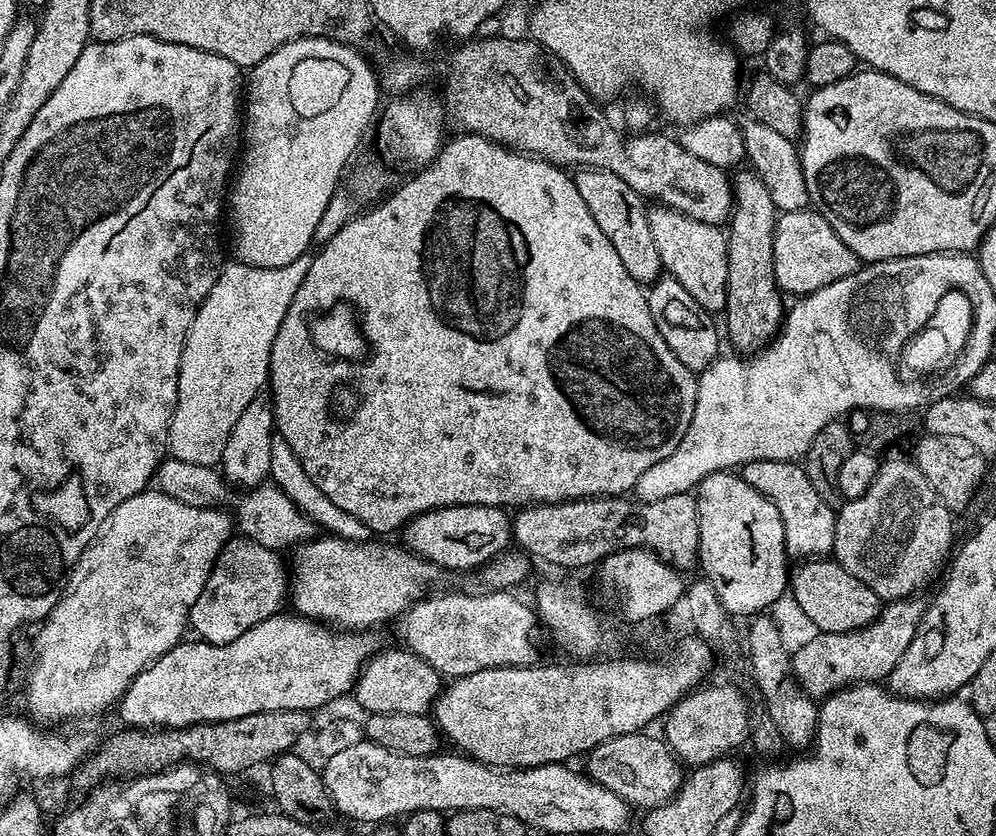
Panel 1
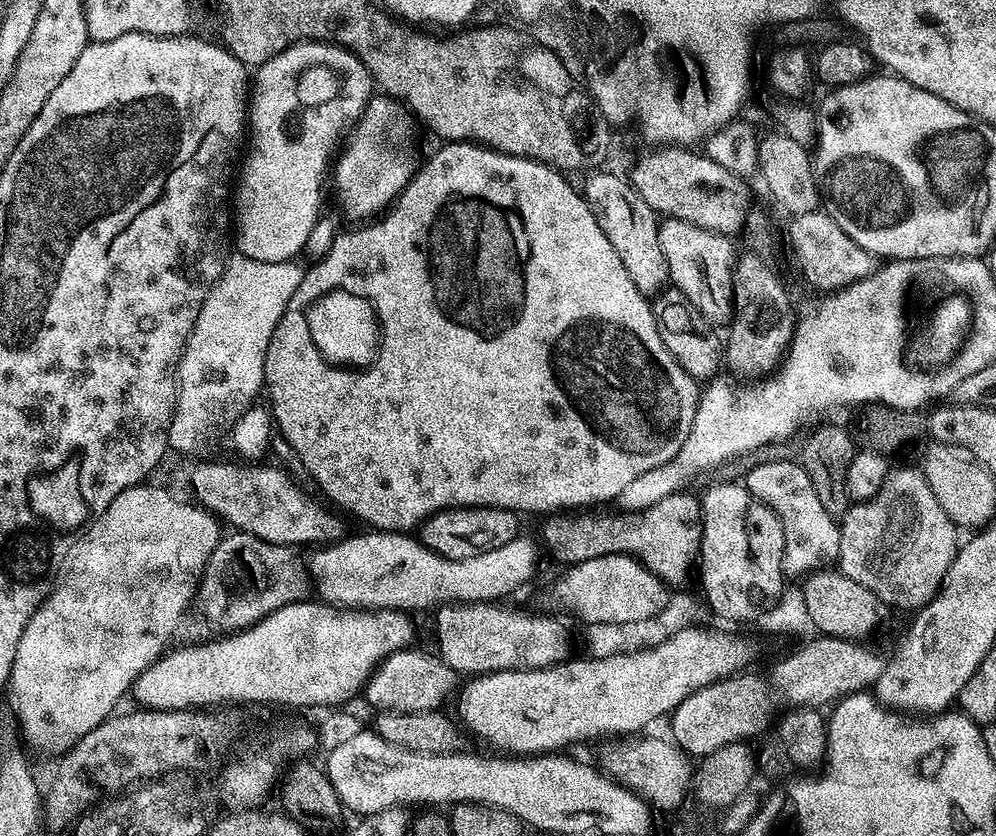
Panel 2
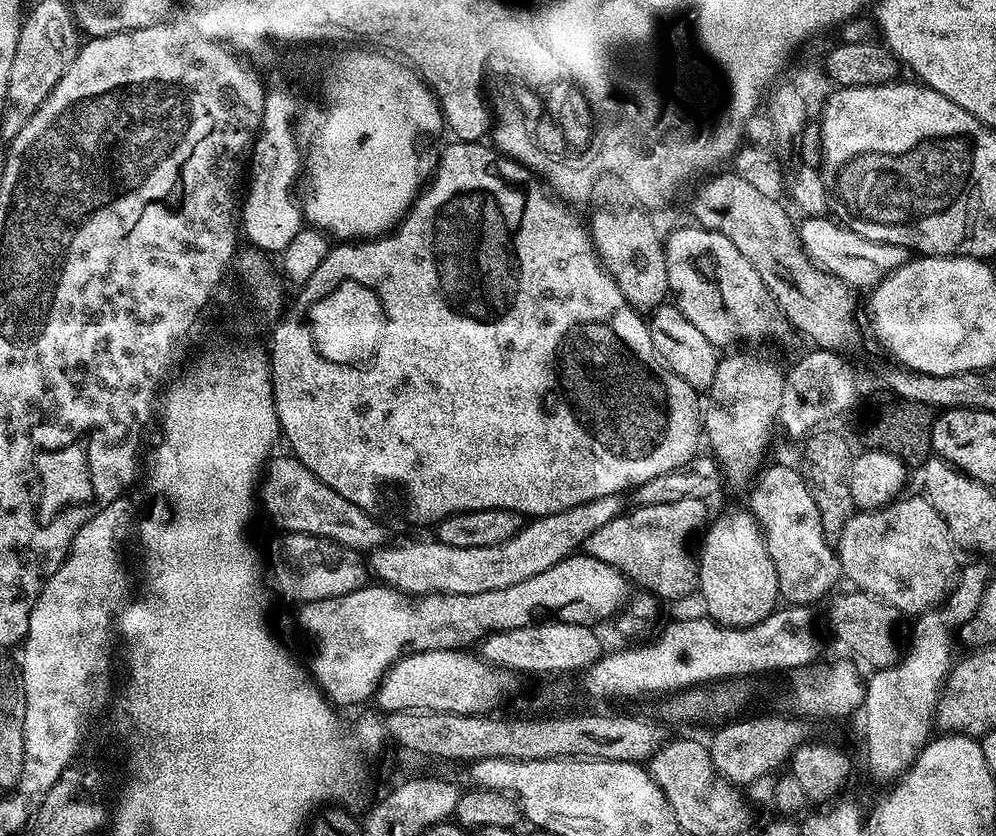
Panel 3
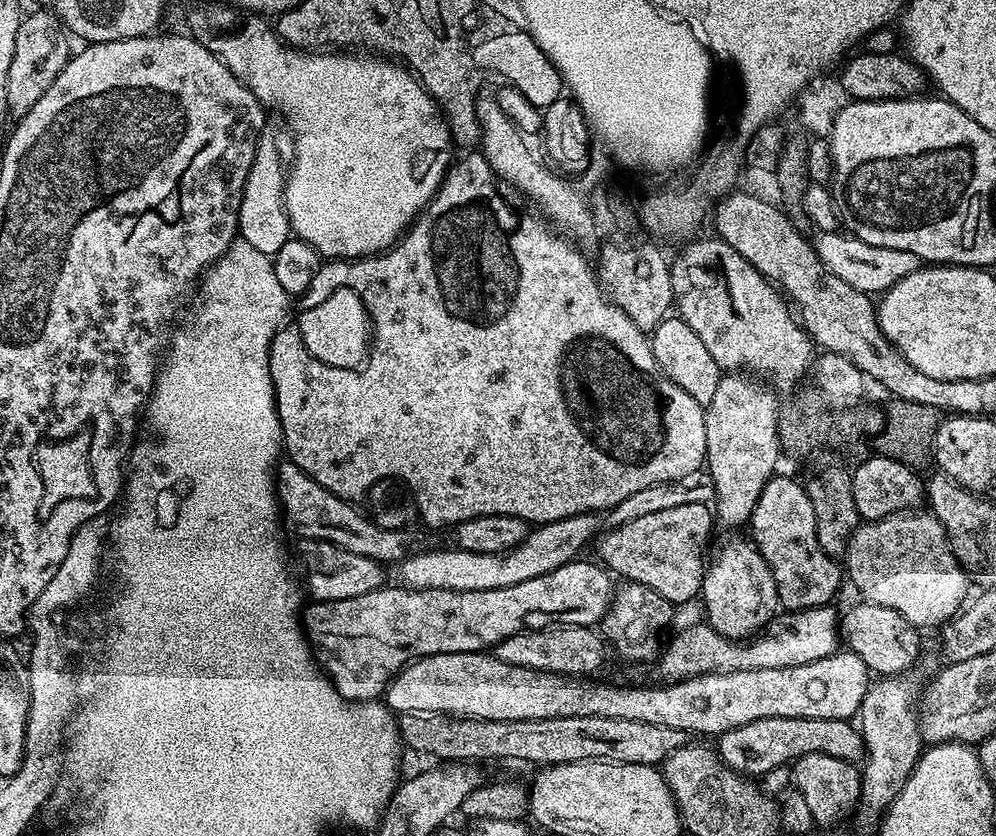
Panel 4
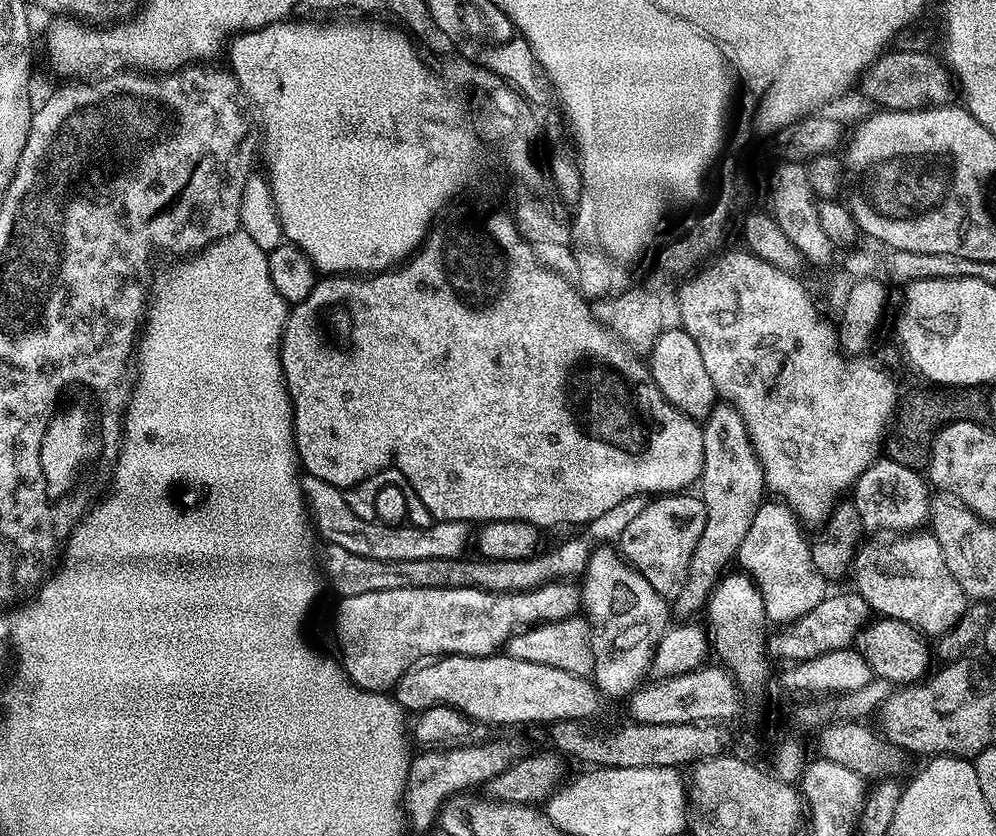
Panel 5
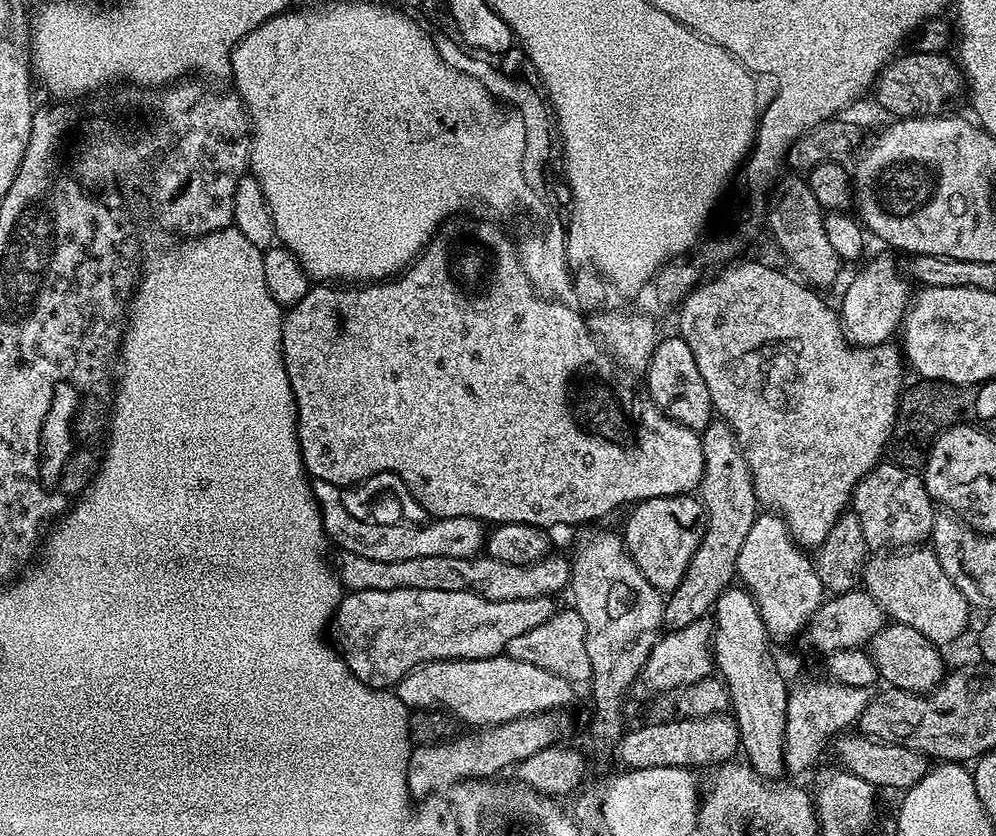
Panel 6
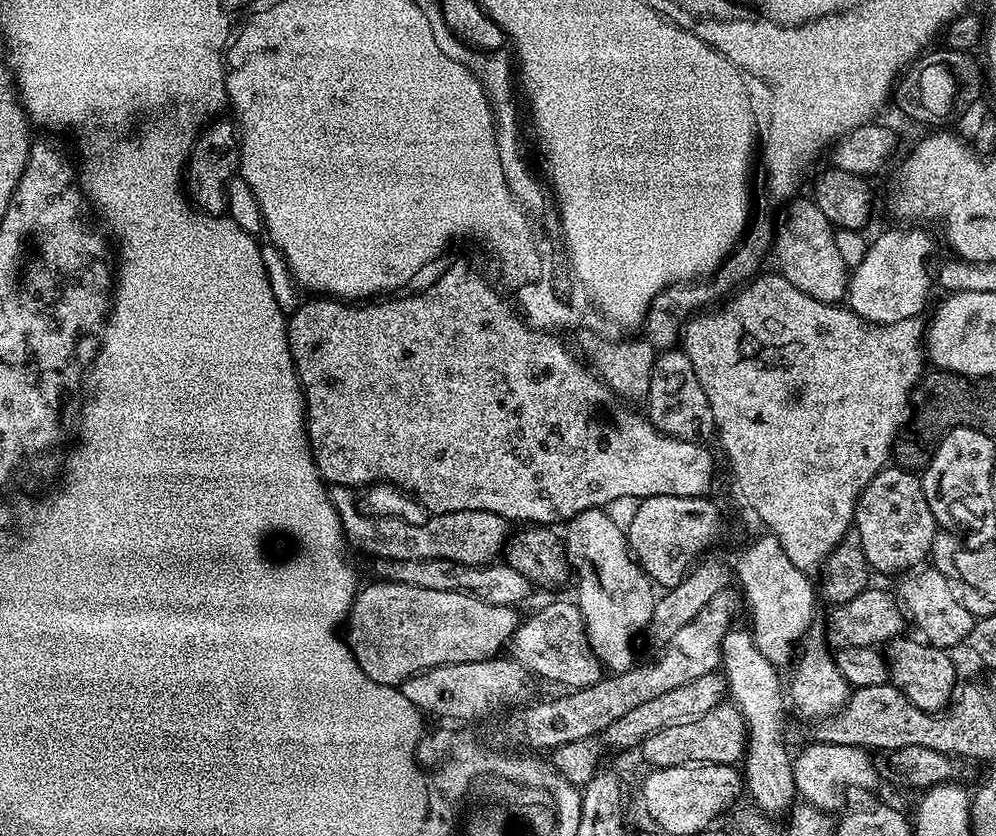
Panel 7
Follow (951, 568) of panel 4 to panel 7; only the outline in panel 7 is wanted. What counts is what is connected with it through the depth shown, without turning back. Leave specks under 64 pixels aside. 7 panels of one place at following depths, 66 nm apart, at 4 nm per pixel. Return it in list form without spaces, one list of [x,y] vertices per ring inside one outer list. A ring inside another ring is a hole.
[[[917,566],[908,569],[897,580],[900,581],[897,582],[896,588],[894,587],[895,595],[901,601],[908,600],[906,608],[910,613],[911,623],[913,620],[920,627],[919,635],[927,643],[933,644],[935,648],[949,650],[967,641],[977,617],[972,616],[970,610],[966,610],[966,606],[962,606],[958,594],[938,569],[931,566]]]

